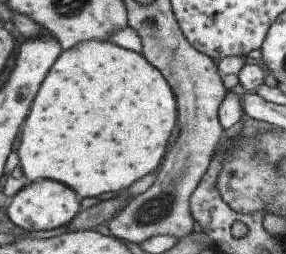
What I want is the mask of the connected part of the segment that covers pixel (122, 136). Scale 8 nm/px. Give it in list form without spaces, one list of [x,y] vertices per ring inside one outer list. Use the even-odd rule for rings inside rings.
[[[79,41],[78,44],[71,46],[71,48],[61,51],[59,56],[55,58],[55,62],[51,64],[45,78],[41,81],[29,107],[29,112],[24,118],[23,126],[21,126],[21,136],[19,136],[19,146],[16,150],[22,176],[29,183],[41,179],[60,182],[68,186],[79,199],[93,198],[100,194],[123,191],[142,176],[155,172],[160,166],[160,162],[166,152],[165,148],[167,148],[169,134],[171,134],[171,130],[175,126],[175,118],[177,118],[177,106],[175,106],[175,96],[173,96],[169,84],[165,82],[165,78],[161,76],[161,72],[157,68],[153,68],[141,56],[141,53],[121,48],[115,44],[111,44],[109,41]]]

